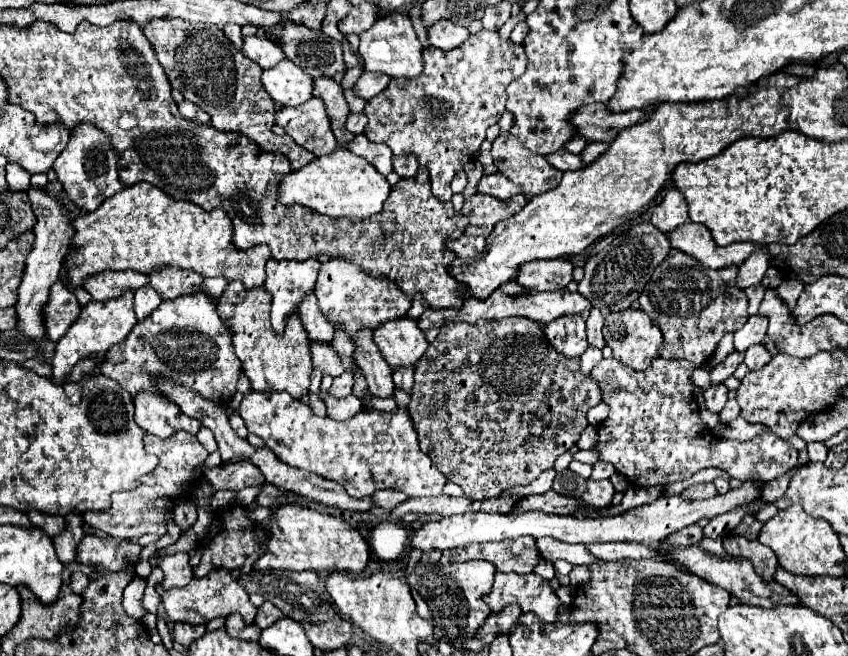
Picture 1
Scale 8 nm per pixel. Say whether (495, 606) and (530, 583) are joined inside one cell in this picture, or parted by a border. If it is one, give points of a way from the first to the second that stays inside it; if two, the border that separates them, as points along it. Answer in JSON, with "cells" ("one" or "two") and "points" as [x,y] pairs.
{"cells":"one","points":[[503,602],[507,590],[523,593]]}

